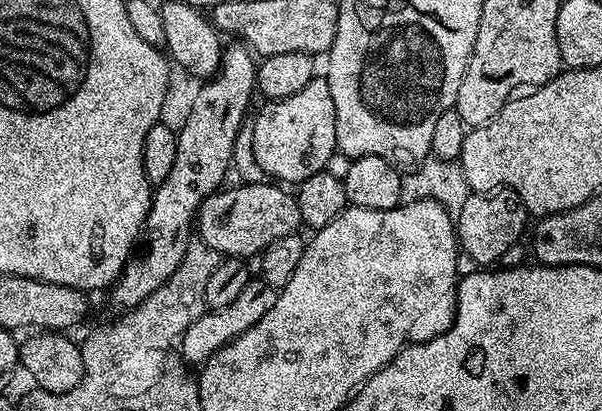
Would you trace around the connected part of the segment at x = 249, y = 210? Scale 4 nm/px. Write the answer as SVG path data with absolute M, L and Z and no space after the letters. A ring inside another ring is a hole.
M269 181L262 182L241 185L229 191L220 190L201 204L195 217L195 227L200 240L214 253L231 259L249 259L249 256L262 254L283 238L295 235L300 230L302 224L296 198L278 184Z

